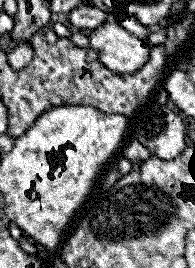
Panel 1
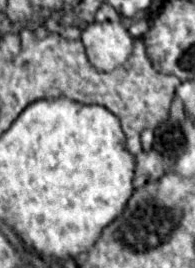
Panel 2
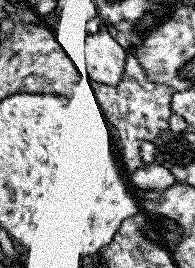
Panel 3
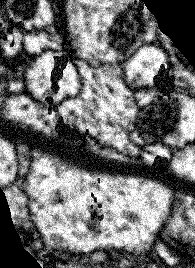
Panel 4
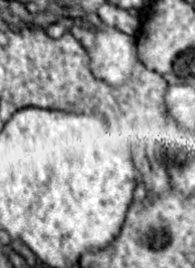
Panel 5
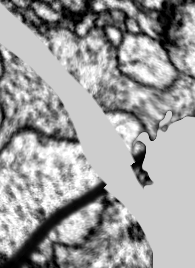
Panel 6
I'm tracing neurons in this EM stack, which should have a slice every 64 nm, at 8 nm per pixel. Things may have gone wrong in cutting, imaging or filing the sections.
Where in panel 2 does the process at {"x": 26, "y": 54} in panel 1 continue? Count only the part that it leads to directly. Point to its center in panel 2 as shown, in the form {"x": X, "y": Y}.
{"x": 9, "y": 46}

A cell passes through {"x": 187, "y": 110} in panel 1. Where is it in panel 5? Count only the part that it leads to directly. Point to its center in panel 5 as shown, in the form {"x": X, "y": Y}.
{"x": 184, "y": 102}

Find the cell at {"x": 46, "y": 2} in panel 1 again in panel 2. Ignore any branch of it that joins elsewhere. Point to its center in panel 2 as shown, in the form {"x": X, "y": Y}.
{"x": 19, "y": 10}

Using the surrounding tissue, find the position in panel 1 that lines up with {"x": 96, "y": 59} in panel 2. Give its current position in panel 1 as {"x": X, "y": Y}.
{"x": 112, "y": 66}

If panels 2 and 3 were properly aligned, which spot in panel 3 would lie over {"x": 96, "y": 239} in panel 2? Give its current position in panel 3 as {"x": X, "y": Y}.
{"x": 114, "y": 231}

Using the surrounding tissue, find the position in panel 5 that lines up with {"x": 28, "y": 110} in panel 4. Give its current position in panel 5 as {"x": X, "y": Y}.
{"x": 74, "y": 58}

